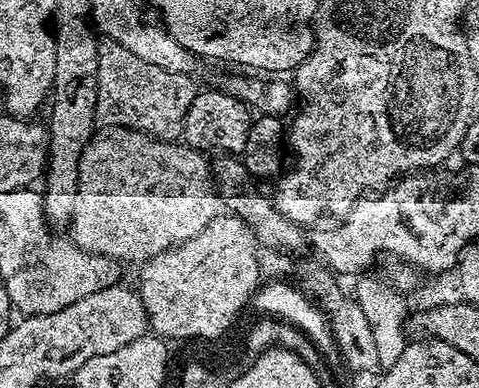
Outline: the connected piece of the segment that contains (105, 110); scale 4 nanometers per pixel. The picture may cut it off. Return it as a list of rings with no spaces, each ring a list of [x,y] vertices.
[[[105,37],[99,38],[96,105],[99,124],[130,127],[156,139],[178,141],[183,138],[188,109],[198,92],[191,76],[168,73],[168,69],[160,69],[160,65],[148,65],[148,61],[140,61],[136,53],[124,49],[124,45],[116,45],[116,41]]]

